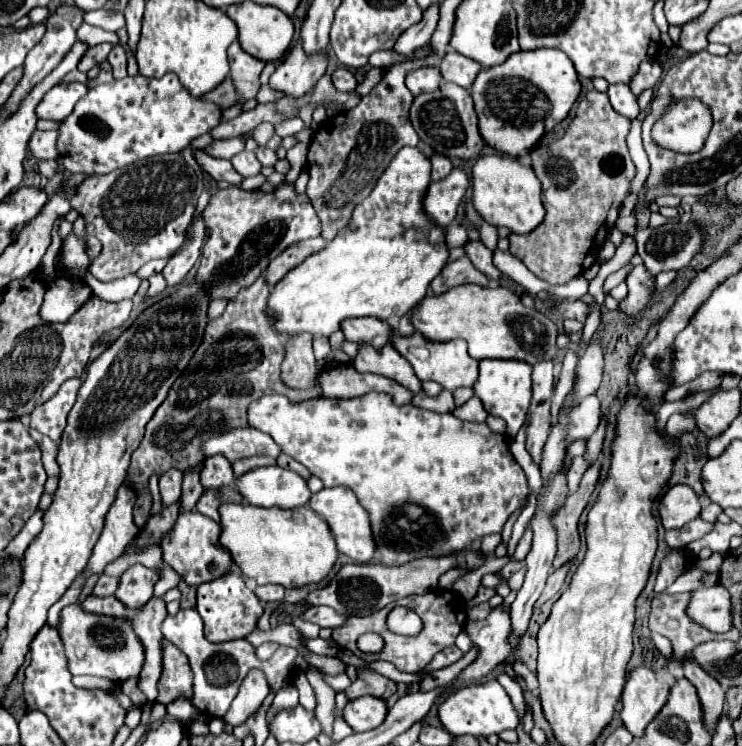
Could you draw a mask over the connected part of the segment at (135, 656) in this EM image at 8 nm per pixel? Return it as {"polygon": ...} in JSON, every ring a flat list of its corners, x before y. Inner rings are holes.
{"polygon":[[70,604,60,612,56,626,66,650,68,668,74,676,88,674,108,680,126,680,138,676,144,664,144,648,134,632,134,614,130,620,118,620,116,616,94,616,82,612,78,604]]}

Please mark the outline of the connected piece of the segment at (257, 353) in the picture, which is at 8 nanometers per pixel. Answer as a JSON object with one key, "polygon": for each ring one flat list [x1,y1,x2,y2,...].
{"polygon":[[258,278,250,288,242,290,234,302,226,306,220,318,206,326,204,340,186,366,186,372,178,376,168,392,168,398,146,424,146,434,140,446,134,450,128,468,134,486,142,486,144,490,134,506,134,520,138,526,142,526,150,516,152,496,148,494,148,488,144,488,148,484,148,476,160,476,170,468,180,468,186,472,198,466,204,460,200,444,206,438,230,428,248,426,246,408,252,400,258,400,264,394,282,394,292,402,300,402,322,394,320,384,310,390,294,390,286,388,282,382,280,364,284,358,284,346,280,334,270,328,270,318,266,316,268,294,268,286,262,278]]}

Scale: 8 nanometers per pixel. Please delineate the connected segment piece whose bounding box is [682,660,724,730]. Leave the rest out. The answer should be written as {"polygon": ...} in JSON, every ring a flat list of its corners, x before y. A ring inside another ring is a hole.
{"polygon":[[686,660,682,668,684,668,684,676,698,690,698,698,700,698,700,706,702,706,702,714,704,714,704,728,710,730,718,722,718,716,722,716,722,712,724,712,724,690,698,664]]}

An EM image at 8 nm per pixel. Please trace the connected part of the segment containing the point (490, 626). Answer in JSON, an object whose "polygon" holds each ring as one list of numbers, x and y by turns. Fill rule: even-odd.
{"polygon":[[502,604,492,608,488,618,484,618,480,622,468,622,464,630,472,638,472,644,476,644,480,648,480,654,474,660,474,664,470,664,466,670,462,670,458,680,474,682,474,680,486,676,488,672,496,670,498,664,508,660,508,656,512,654,512,648,508,642,510,612,506,612]]}

